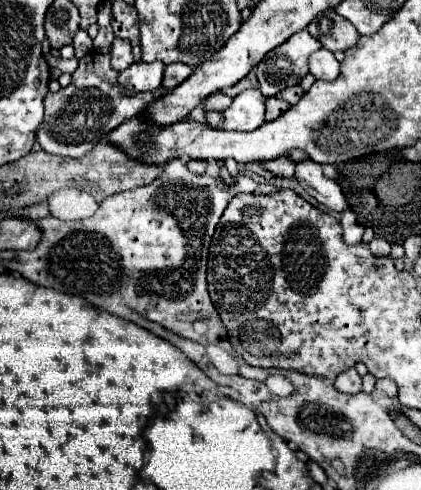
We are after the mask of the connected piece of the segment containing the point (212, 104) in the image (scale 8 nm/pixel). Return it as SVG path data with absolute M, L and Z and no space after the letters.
M215 92L215 94L211 94L211 96L203 102L203 108L205 108L205 110L219 110L219 112L223 112L231 102L233 102L231 96L227 96L227 94L223 94L223 92Z

